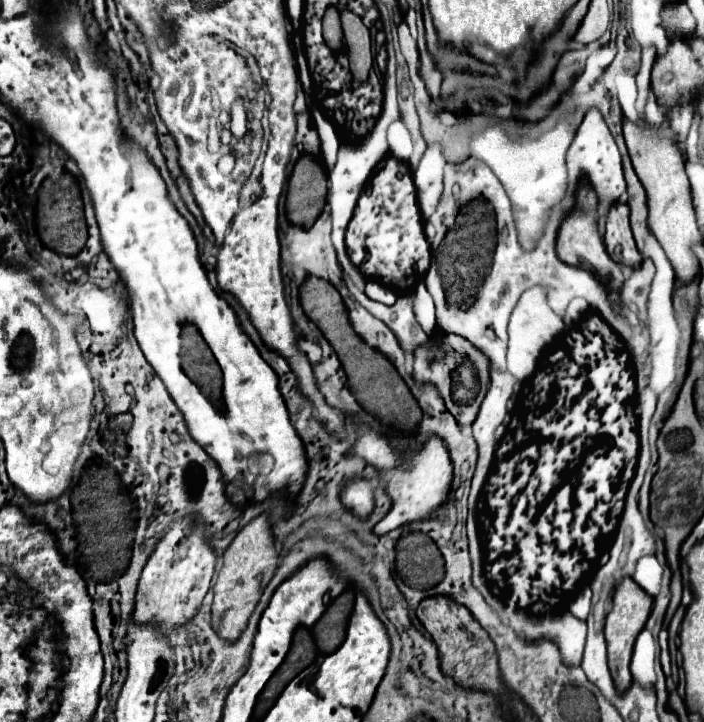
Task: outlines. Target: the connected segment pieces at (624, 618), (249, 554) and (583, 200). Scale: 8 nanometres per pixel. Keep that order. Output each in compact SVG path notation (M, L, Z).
M632 578L622 580L614 592L612 610L606 618L604 634L606 634L606 642L608 642L608 666L610 666L610 674L612 674L612 680L618 688L618 692L626 692L632 684L630 658L632 658L632 650L634 650L634 640L638 638L638 632L642 632L642 628L646 626L646 620L652 610L652 602L654 600Z
M266 516L254 518L248 526L244 526L238 536L232 540L228 550L222 556L222 568L216 576L214 590L214 604L212 604L212 624L222 640L238 640L238 636L246 630L248 618L252 616L264 588L274 576L278 566L278 552L274 548L272 530L268 526Z
M586 184L578 192L578 206L576 208L578 210L572 212L560 226L558 246L556 246L558 258L568 266L580 266L586 270L594 270L598 280L604 280L604 284L610 282L612 292L620 292L622 282L624 282L624 274L622 274L620 266L608 256L604 242L598 236L598 200L596 200L596 194Z

